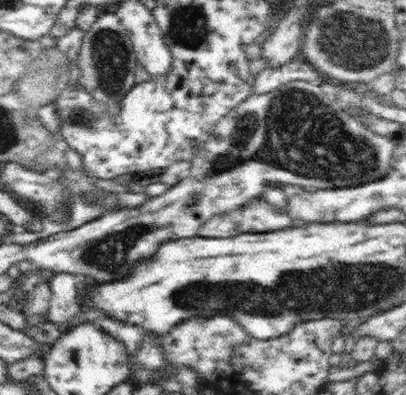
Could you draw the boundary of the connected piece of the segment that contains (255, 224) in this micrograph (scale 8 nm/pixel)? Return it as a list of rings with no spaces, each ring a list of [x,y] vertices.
[[[259,199],[249,201],[241,211],[241,217],[241,233],[267,233],[293,225],[307,225],[305,221],[289,219],[285,213],[275,211],[275,207]]]

